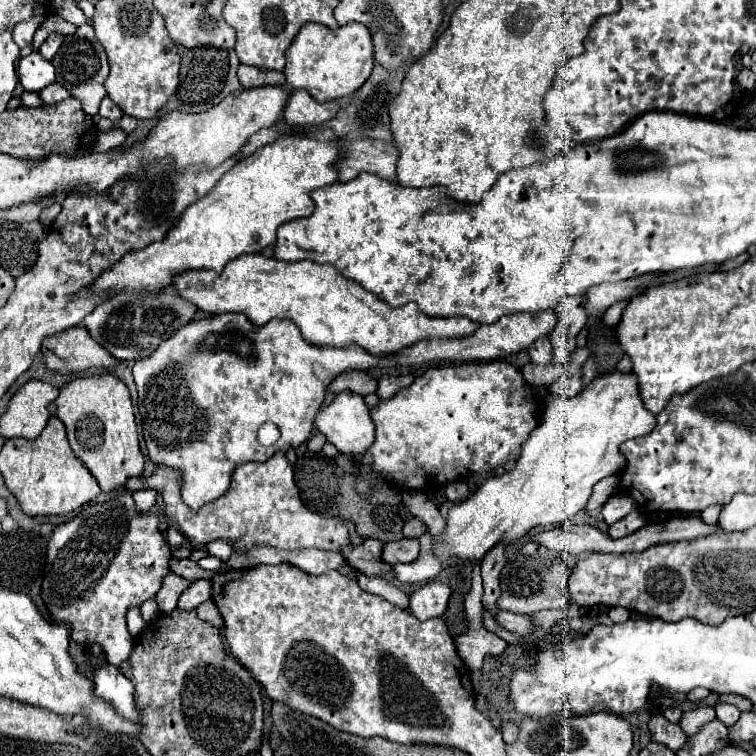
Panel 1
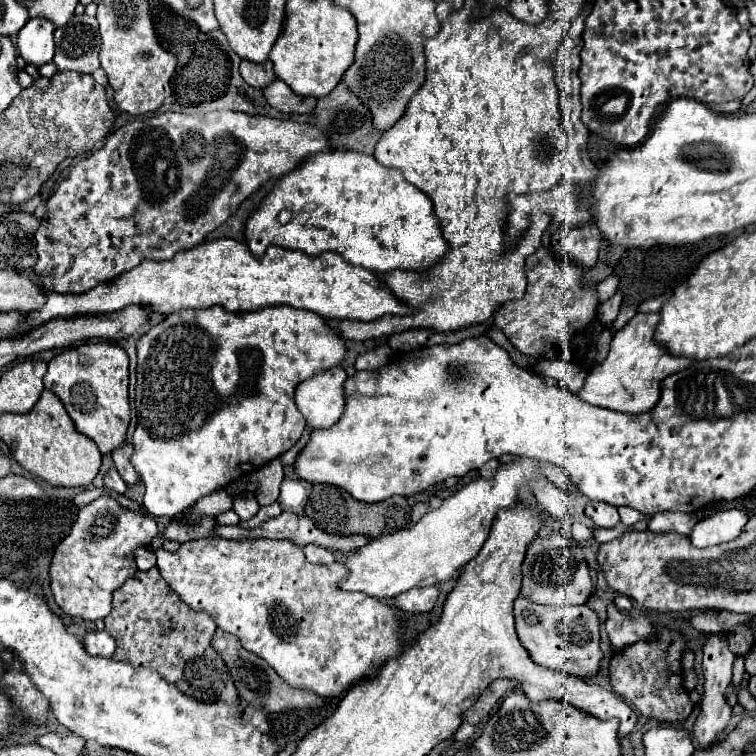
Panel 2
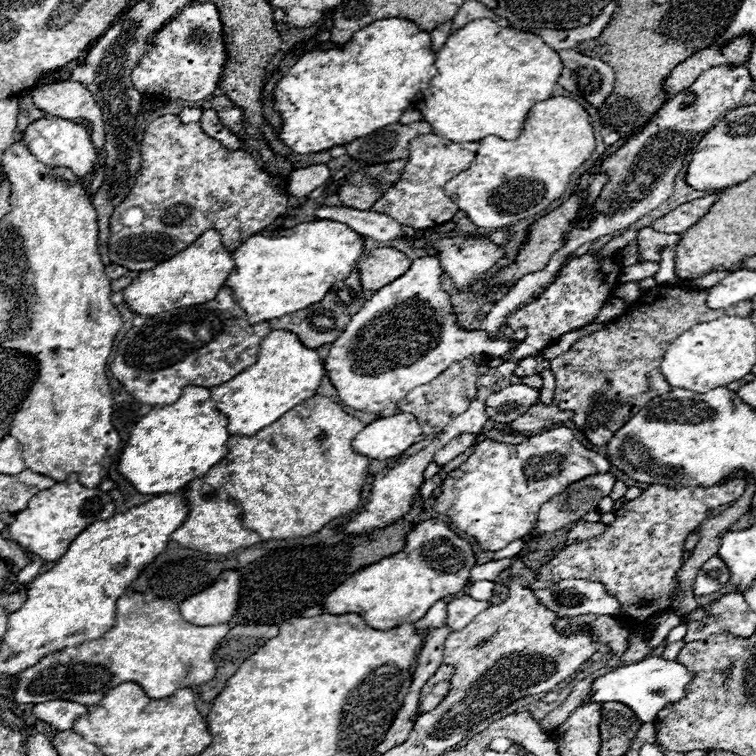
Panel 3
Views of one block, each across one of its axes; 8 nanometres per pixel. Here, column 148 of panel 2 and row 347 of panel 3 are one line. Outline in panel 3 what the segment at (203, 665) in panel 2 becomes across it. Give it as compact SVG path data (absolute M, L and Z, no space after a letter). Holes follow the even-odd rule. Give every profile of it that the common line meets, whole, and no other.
M658 284L658 286L650 288L644 296L640 296L636 302L632 302L624 310L624 314L610 320L602 330L582 336L580 340L576 340L570 346L568 352L564 352L562 356L558 356L550 362L550 368L556 374L556 390L554 390L552 404L560 406L560 410L572 410L574 412L572 422L576 424L576 428L580 432L584 432L584 436L592 444L598 444L598 446L608 444L610 438L616 434L616 430L620 426L624 426L624 422L628 422L632 418L632 414L636 414L636 410L640 410L652 398L662 396L672 390L670 384L666 382L666 378L662 376L660 364L662 364L662 358L664 358L668 346L684 330L690 330L692 326L696 326L700 322L716 320L720 316L750 316L752 314L752 300L744 300L740 304L728 306L726 310L712 310L712 308L708 308L706 298L708 298L706 290L688 290L688 288L680 288L680 286L672 286L672 284Z

